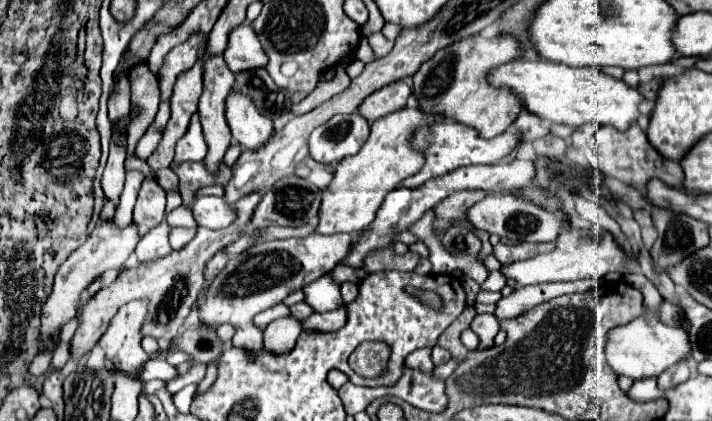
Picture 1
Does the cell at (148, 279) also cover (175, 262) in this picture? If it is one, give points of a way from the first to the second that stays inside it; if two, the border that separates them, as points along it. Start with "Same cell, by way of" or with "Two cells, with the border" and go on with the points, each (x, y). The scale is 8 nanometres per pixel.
Same cell, by way of (162, 265)

